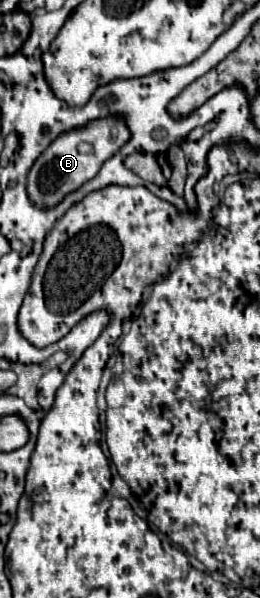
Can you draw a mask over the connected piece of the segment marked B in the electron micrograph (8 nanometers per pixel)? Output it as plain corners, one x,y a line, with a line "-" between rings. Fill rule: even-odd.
107,117
97,119
81,129
73,129
69,133
61,133
35,161
27,177
27,193
33,205
41,209
53,209
59,205
69,193
77,191
83,183
93,179
101,165
129,139
129,129
121,119
-
87,143
89,147
83,147

